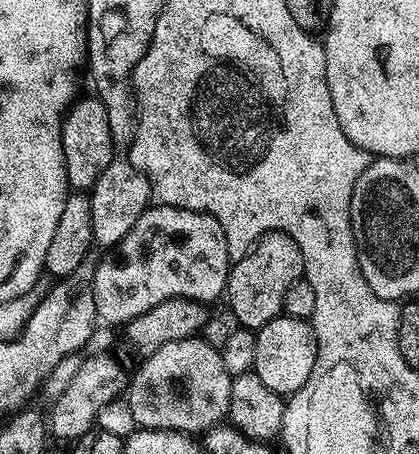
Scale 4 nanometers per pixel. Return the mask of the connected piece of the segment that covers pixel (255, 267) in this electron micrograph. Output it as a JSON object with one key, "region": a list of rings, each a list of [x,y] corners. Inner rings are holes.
{"region":[[[266,232],[257,240],[260,241],[253,248],[251,245],[241,260],[229,267],[226,289],[226,301],[232,307],[231,319],[239,327],[253,330],[266,326],[266,322],[283,313],[286,290],[304,276],[302,250],[298,250],[298,242],[294,242],[290,234]]]}

